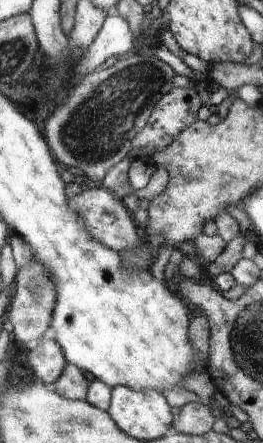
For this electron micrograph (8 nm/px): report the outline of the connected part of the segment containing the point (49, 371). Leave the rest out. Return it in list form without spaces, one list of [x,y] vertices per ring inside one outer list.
[[[50,335],[30,345],[27,360],[27,367],[31,367],[35,378],[44,384],[54,383],[67,363],[58,342]]]

